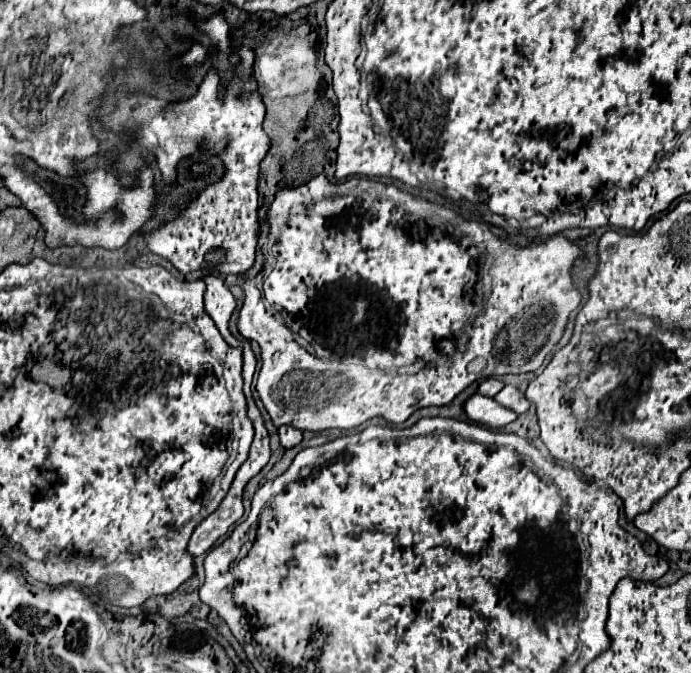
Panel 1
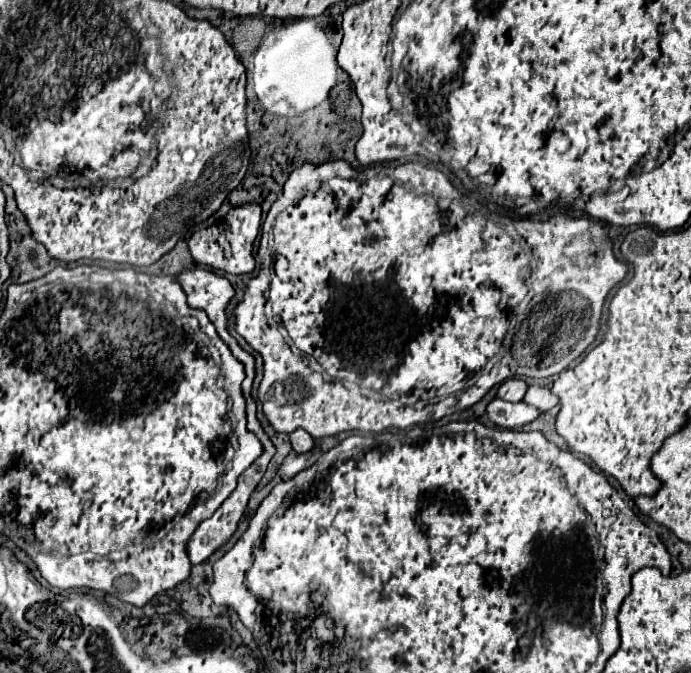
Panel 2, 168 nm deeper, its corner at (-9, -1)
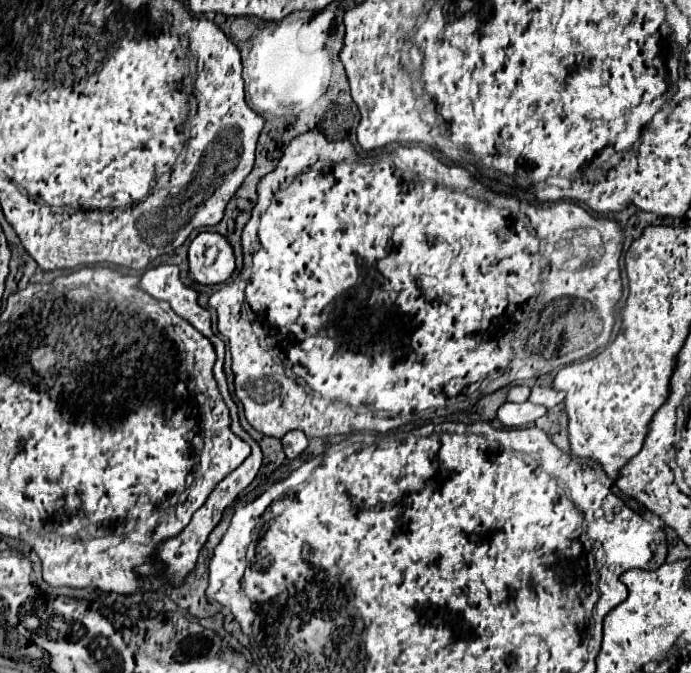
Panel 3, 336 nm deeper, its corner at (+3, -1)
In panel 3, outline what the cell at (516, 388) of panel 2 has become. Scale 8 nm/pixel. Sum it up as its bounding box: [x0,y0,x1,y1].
[508,385,530,403]

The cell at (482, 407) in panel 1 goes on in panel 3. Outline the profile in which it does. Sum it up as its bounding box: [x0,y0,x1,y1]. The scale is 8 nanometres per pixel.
[498,403,548,427]

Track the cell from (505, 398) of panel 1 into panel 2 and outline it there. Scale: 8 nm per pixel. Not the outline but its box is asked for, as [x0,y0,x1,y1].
[522,385,558,413]

